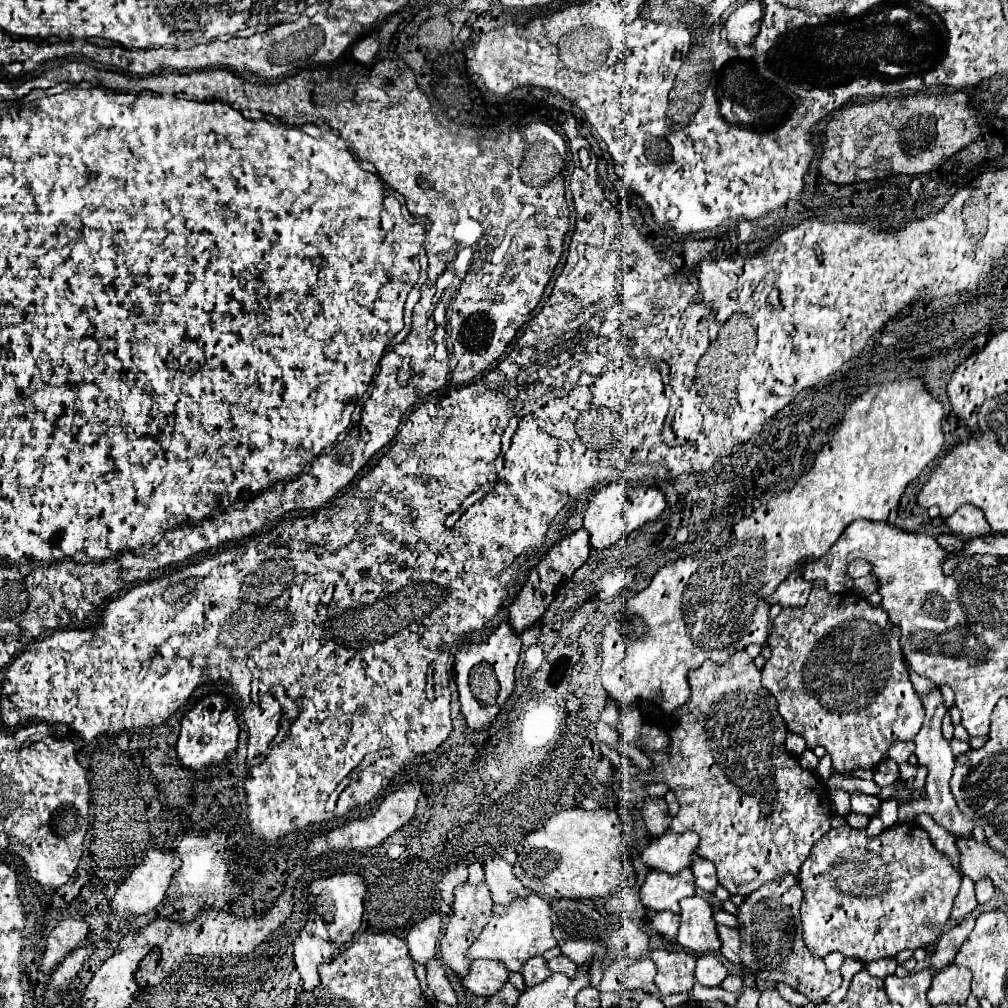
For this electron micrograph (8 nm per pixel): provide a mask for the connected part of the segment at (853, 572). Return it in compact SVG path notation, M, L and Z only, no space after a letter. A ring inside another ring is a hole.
M853 560L849 566L847 566L847 576L849 578L861 578L861 576L867 576L871 572L869 564L865 560Z

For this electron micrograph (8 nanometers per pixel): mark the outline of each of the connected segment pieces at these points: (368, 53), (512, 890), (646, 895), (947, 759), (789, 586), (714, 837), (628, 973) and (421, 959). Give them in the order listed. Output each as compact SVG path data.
M365 36L351 48L351 54L359 62L369 64L369 62L373 62L373 56L377 54L377 50L379 50L379 42L373 36Z
M495 858L487 862L483 870L485 870L485 880L487 880L487 886L491 890L491 898L495 904L509 906L515 900L529 896L529 890L513 874L513 864L509 864L507 860Z
M687 868L681 876L669 876L667 872L651 872L641 886L641 902L653 912L669 910L679 914L679 902L695 894L695 876Z
M933 690L927 696L921 696L923 708L925 708L925 720L923 726L919 730L919 734L915 736L915 756L919 758L919 766L927 768L927 778L925 778L925 786L923 786L923 796L919 800L911 800L905 804L899 804L898 816L900 822L909 822L915 816L921 814L929 814L939 826L943 826L949 834L957 836L957 838L969 838L973 836L973 822L967 816L961 816L953 794L949 790L949 780L951 780L951 772L953 772L953 754L951 754L951 746L949 742L941 736L941 720L945 716L945 704L941 698L939 690Z
M795 568L789 574L789 580L785 580L785 584L781 584L781 588L777 588L777 592L773 592L773 596L769 596L767 600L769 604L781 604L785 608L803 608L811 590L813 584L803 580L801 568Z
M735 652L733 660L729 664L723 666L713 666L711 662L703 664L701 670L693 670L689 674L689 684L693 688L693 696L689 698L689 704L685 704L685 708L679 708L675 712L677 716L677 726L669 730L669 736L673 740L673 746L667 754L649 754L649 758L653 760L653 770L651 772L639 772L637 780L641 782L641 776L649 776L649 782L665 782L671 792L677 796L679 802L679 812L673 816L673 830L679 834L683 832L695 832L699 836L699 854L707 860L711 860L717 868L717 876L719 882L729 890L729 894L741 894L741 896L749 896L751 892L755 892L757 888L761 888L763 884L771 882L771 880L779 880L785 874L793 874L799 876L801 864L803 860L807 860L815 840L825 834L831 826L829 826L829 816L831 816L831 808L829 808L829 792L827 788L809 772L803 770L797 762L795 756L787 754L785 750L785 724L781 724L781 716L777 716L777 702L771 696L771 692L761 684L761 672L755 668L753 660L747 656L747 652Z
M651 958L639 960L637 964L609 964L603 968L599 984L601 992L635 992L643 984L655 980L657 968L651 968Z
M437 912L425 920L421 920L421 924L415 924L405 942L409 946L409 956L417 962L427 966L429 960L435 958L435 948L437 948L437 938L441 936L445 924L443 924L443 916Z

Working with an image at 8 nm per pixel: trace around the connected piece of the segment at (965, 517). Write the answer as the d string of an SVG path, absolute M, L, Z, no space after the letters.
M965 504L961 506L953 516L949 516L949 520L945 520L947 526L951 528L951 532L955 536L961 536L963 540L971 538L971 536L985 536L991 534L993 530L989 528L983 512L979 512L979 508L975 508L973 504Z

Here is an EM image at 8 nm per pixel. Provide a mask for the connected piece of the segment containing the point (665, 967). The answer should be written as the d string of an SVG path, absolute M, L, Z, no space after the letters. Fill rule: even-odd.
M653 950L653 962L659 968L655 984L661 994L689 994L695 984L695 958L687 952Z

